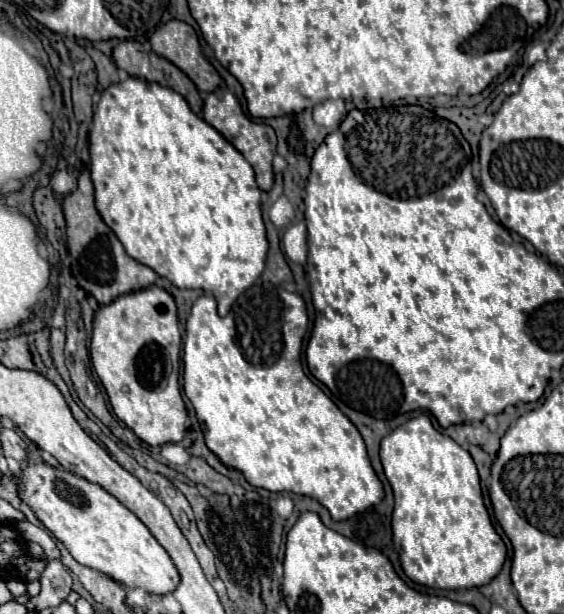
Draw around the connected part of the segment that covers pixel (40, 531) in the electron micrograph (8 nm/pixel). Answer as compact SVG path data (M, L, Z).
M20 521L19 524L16 524L16 527L19 525L19 531L23 539L27 541L32 541L39 544L48 559L59 559L61 558L60 550L56 546L55 542L48 534L46 529L40 528L33 525L28 521Z

